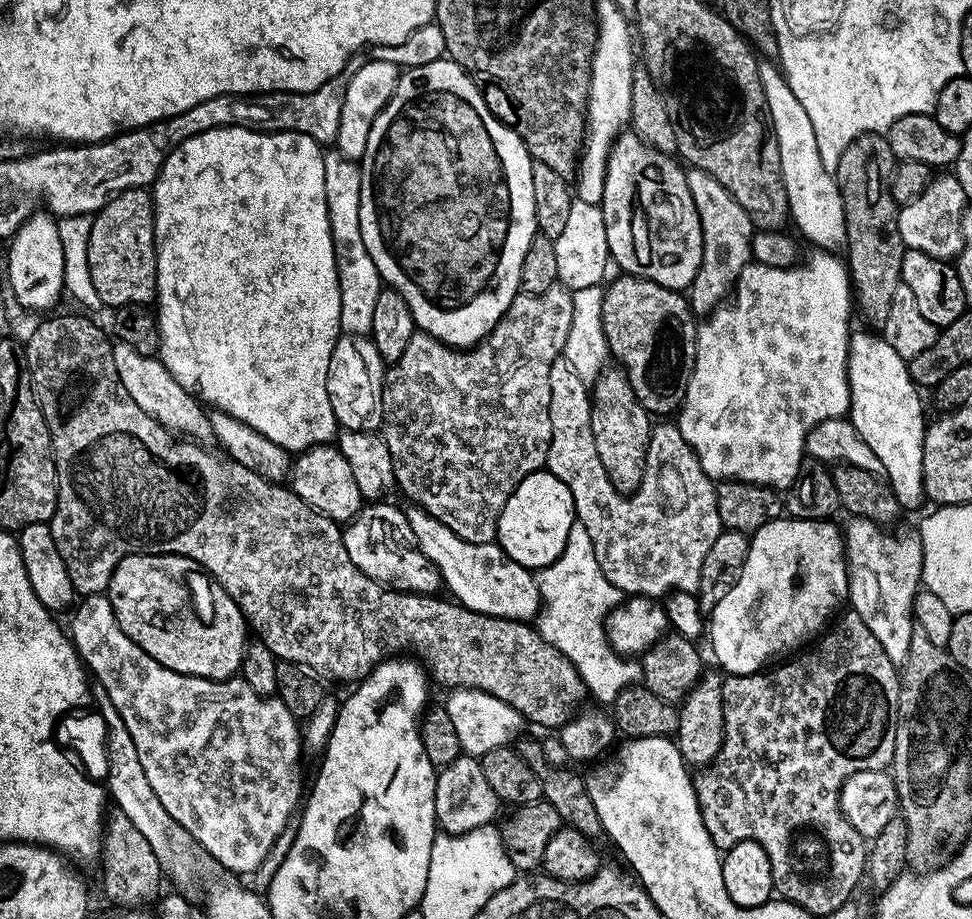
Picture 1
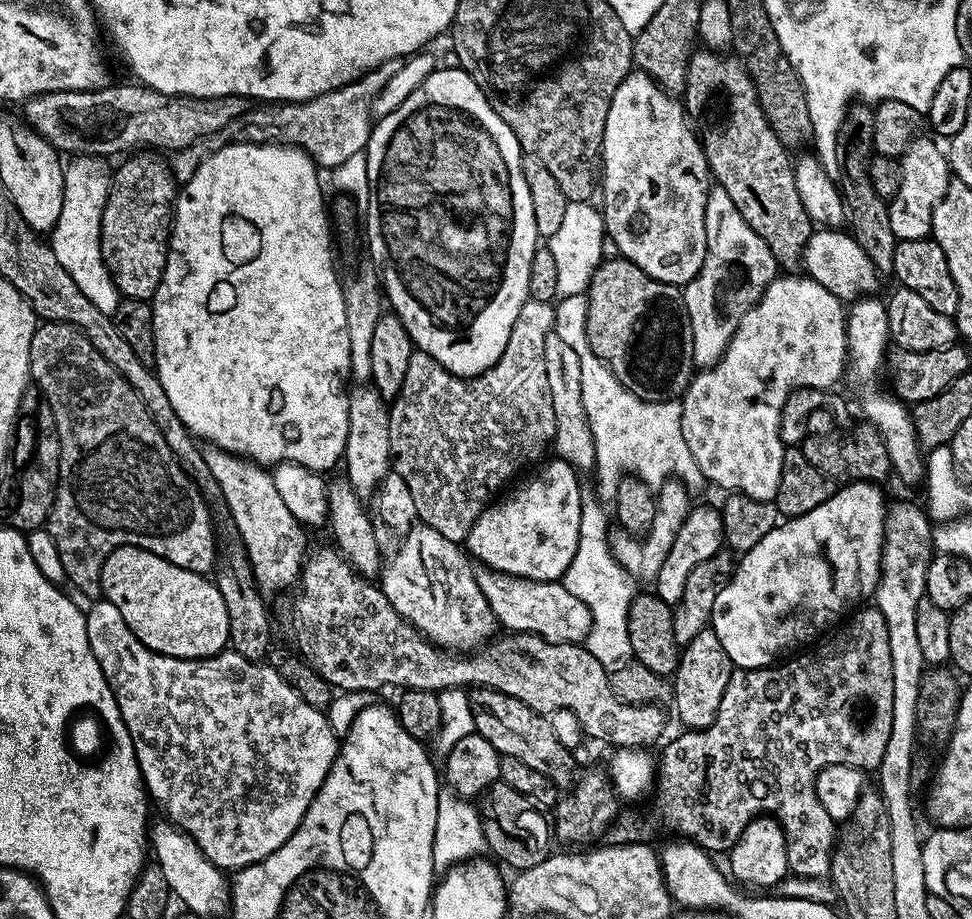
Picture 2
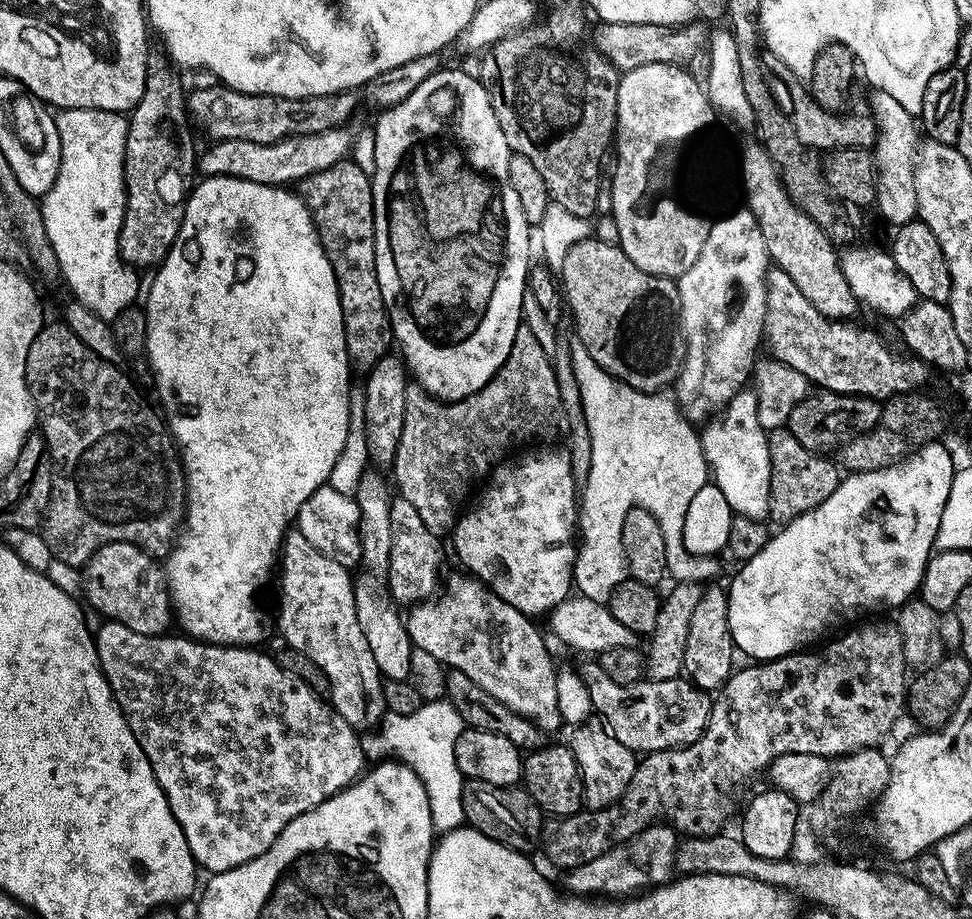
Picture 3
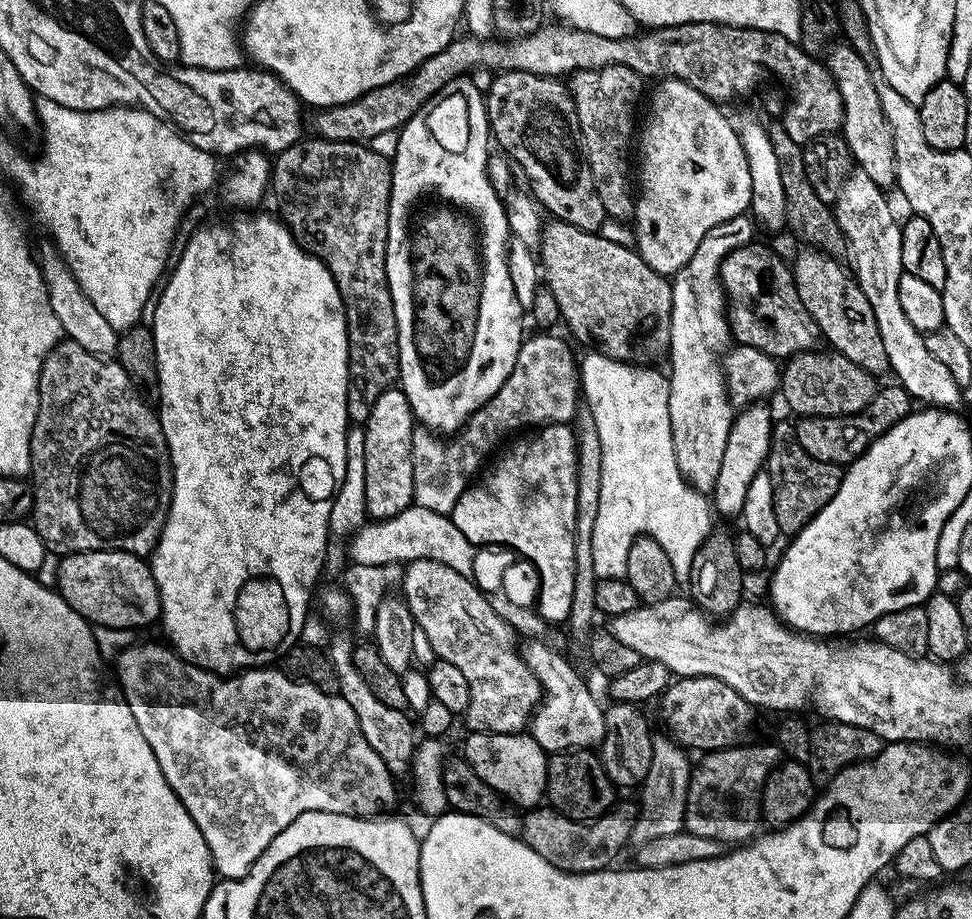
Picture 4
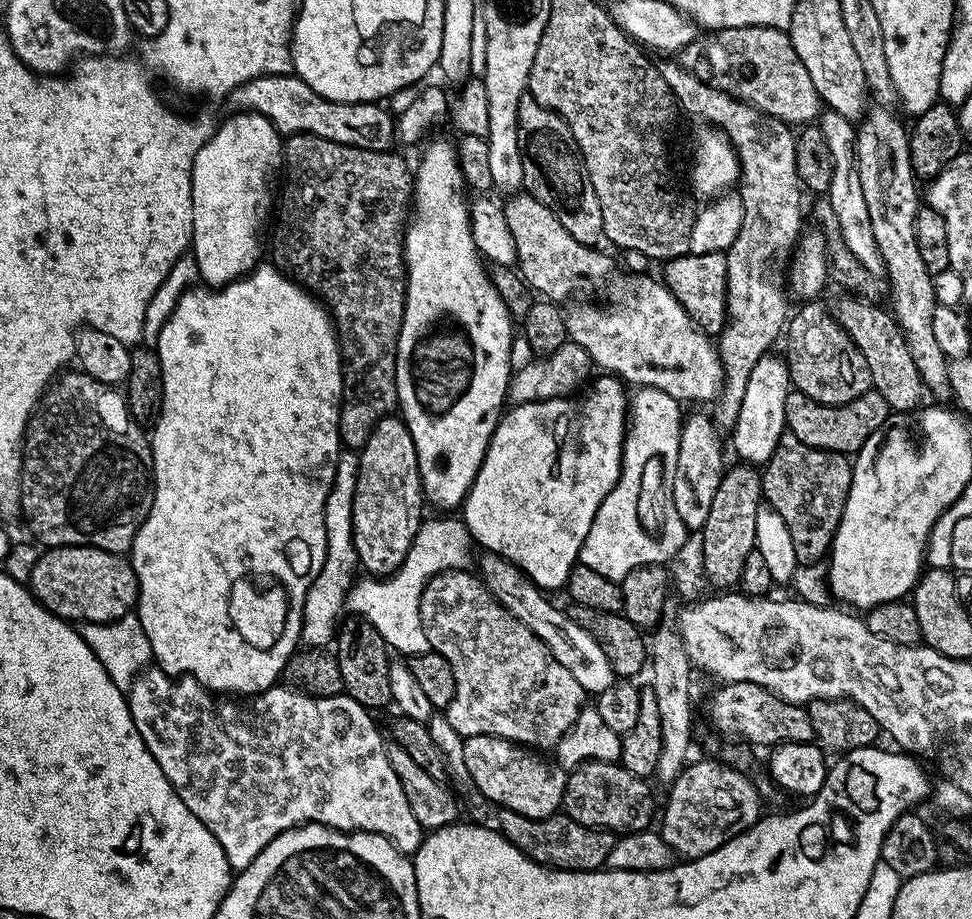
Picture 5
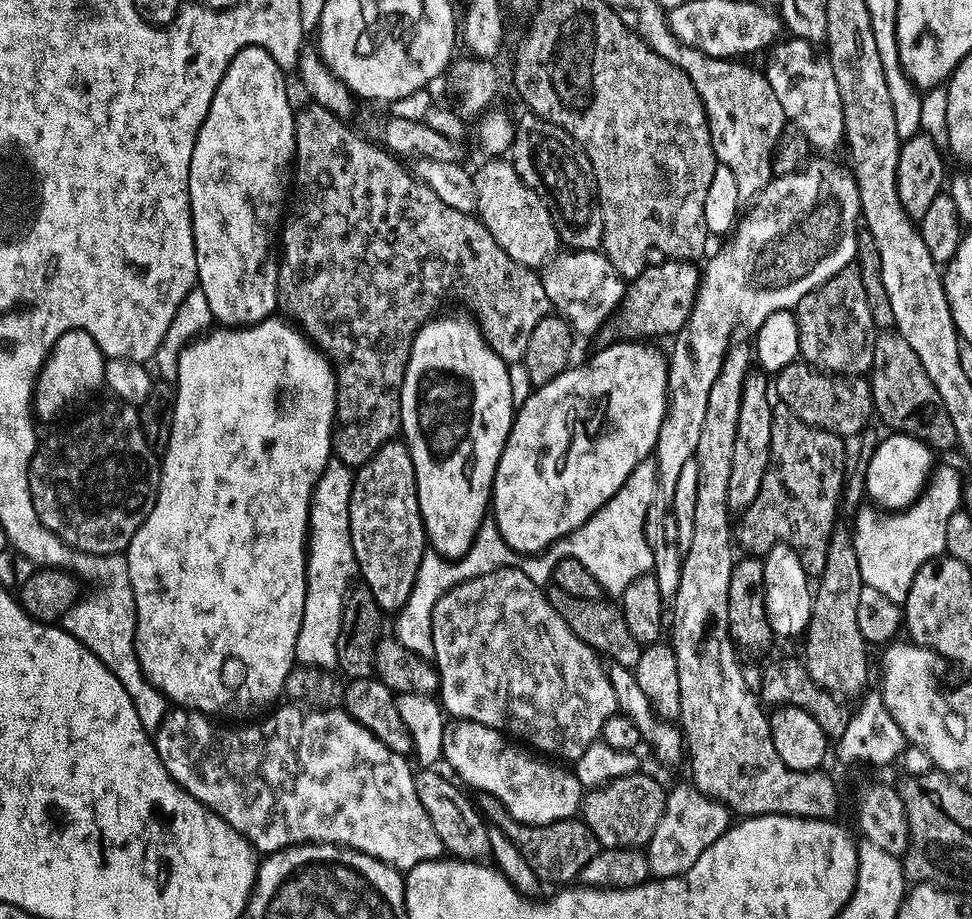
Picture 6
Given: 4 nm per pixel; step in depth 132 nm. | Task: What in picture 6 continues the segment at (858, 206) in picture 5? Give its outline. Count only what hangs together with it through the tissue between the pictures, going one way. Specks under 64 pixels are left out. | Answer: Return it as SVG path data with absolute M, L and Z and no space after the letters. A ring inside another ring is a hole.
M784 38L772 45L768 56L766 75L770 90L778 97L787 123L798 126L806 134L809 145L817 153L832 154L845 143L842 98L838 98L838 82L834 82L834 70L827 59L816 57L813 41Z

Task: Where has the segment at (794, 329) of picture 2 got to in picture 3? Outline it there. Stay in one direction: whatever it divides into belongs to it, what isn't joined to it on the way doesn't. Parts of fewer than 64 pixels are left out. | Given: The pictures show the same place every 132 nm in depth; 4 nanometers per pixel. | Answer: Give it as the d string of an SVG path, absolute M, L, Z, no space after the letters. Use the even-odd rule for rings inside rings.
M755 391L737 392L735 398L727 404L720 415L717 415L707 425L709 428L703 429L702 432L704 457L708 460L711 479L722 490L722 494L726 494L726 502L730 502L735 515L764 520L768 516L770 506L770 450L768 449L768 432L758 422Z

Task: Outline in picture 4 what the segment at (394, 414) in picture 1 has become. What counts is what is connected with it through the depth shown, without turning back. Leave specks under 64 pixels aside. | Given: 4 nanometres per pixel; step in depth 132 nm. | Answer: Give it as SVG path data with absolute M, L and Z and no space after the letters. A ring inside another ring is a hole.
M552 334L540 335L544 336L529 335L521 343L514 370L510 370L510 378L502 382L498 394L491 396L474 412L459 432L444 439L438 438L437 433L423 426L412 431L410 462L414 464L412 498L415 504L443 516L451 514L458 498L469 488L474 477L511 432L519 428L532 430L546 424L573 423L580 400L577 361L576 364L572 361L571 350L558 337L548 336Z

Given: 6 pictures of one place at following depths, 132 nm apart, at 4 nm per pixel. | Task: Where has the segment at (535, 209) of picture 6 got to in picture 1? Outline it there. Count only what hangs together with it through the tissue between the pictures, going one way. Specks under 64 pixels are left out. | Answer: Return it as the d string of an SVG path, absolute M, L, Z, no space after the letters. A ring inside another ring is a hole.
M625 274L618 276L612 285L604 288L602 302L602 330L606 334L611 359L627 374L641 406L649 414L667 417L664 416L667 412L675 413L679 409L686 394L686 386L690 382L690 374L694 370L697 317L693 313L689 297L677 289L650 282L646 277Z

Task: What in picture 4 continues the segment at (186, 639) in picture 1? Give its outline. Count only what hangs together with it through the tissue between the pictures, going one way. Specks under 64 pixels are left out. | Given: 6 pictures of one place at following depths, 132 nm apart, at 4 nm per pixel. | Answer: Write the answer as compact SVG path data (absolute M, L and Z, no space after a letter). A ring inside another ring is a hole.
M71 552L69 556L59 557L54 587L82 618L93 626L101 628L126 628L137 630L147 624L156 624L160 619L160 595L154 582L151 563L145 557L129 552Z

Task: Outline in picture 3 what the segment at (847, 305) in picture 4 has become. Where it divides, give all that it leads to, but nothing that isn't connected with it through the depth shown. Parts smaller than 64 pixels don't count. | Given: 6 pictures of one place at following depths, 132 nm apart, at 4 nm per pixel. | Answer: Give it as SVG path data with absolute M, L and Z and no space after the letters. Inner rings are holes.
M763 143L748 144L740 156L740 176L744 179L744 196L748 199L747 211L754 214L762 230L771 263L786 270L794 286L810 298L810 302L829 320L848 320L856 312L858 301L846 274L842 274L837 245L790 198L780 177L780 169L770 158Z

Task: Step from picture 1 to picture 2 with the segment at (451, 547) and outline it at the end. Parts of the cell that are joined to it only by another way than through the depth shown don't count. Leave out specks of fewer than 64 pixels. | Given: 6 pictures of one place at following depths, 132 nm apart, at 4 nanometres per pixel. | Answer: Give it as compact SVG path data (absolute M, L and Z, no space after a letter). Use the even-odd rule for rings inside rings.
M481 567L476 572L476 581L482 594L486 594L486 602L492 613L496 615L497 625L501 629L507 630L509 633L529 632L555 644L580 644L587 641L588 631L592 629L590 610L580 598L574 598L574 594L570 594L570 590L566 590L566 586L562 582L527 580L521 576L511 576L505 572L494 572L485 567Z

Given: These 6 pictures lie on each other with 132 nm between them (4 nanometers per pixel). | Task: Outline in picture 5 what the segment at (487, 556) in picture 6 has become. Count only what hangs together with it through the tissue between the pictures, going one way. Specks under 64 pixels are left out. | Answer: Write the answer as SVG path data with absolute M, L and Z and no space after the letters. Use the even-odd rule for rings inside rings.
M425 519L410 546L410 554L406 554L406 562L402 562L402 566L398 566L396 572L387 578L360 578L353 583L351 590L348 591L347 611L349 613L352 611L354 615L360 616L356 618L359 618L363 623L374 626L374 630L378 630L378 634L382 634L382 638L388 643L389 649L401 657L417 656L429 651L428 639L422 630L422 618L420 617L422 594L428 583L438 574L467 569L469 567L468 563L471 565L474 560L472 548L474 549L474 541L472 535L468 533L468 528L463 519Z

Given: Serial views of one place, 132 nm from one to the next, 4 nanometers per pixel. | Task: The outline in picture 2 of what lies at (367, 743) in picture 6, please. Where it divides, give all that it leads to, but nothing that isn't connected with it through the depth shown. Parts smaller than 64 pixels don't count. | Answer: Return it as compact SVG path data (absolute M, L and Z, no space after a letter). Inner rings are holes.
M103 598L97 599L96 604L86 612L86 638L90 638L90 650L94 650L94 658L98 658L98 666L102 666L102 674L118 702L118 710L124 719L126 730L130 730L130 738L134 742L134 750L140 767L140 777L144 780L145 789L153 801L164 804L168 811L167 819L177 828L188 835L200 847L202 854L210 858L216 867L221 870L239 870L258 863L262 858L274 854L278 846L282 846L294 834L294 830L302 822L310 802L318 794L322 782L330 774L332 764L338 755L338 736L332 729L332 724L327 720L321 709L310 706L310 702L302 702L298 690L291 688L288 683L277 674L267 662L247 660L231 650L225 650L217 656L208 656L205 660L183 660L173 656L163 656L150 650L122 622L122 614L118 614L118 606L114 602Z

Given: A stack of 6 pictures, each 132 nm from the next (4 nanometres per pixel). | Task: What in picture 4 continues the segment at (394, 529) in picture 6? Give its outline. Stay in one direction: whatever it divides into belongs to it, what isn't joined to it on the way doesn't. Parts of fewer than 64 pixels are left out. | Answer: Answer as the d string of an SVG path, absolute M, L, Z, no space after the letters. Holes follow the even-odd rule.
M393 386L374 402L370 418L363 424L364 461L366 462L366 510L372 520L394 518L402 510L411 508L414 501L414 464L410 462L412 431L418 421L412 415L412 407L406 394Z

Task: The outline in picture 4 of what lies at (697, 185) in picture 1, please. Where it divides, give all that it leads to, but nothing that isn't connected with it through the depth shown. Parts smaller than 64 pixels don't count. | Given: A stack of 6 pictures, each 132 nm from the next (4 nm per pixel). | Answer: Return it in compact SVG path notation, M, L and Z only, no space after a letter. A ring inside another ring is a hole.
M747 215L735 216L726 222L722 222L718 226L714 226L714 230L710 230L706 234L706 238L702 238L702 242L698 246L698 250L694 254L694 258L690 258L690 262L686 262L686 266L682 266L682 270L671 277L672 286L672 321L670 322L670 342L668 343L668 352L672 356L672 372L668 376L668 385L670 386L670 430L672 431L672 441L674 442L674 461L675 471L679 472L684 483L691 486L697 493L711 493L713 486L718 482L718 470L722 470L722 454L726 454L726 442L730 438L730 430L732 429L732 421L734 419L734 405L728 398L728 385L724 383L724 369L722 367L721 357L719 354L727 353L730 347L730 320L726 315L726 293L720 283L720 264L725 256L729 256L736 248L742 248L745 244L753 239L754 224Z

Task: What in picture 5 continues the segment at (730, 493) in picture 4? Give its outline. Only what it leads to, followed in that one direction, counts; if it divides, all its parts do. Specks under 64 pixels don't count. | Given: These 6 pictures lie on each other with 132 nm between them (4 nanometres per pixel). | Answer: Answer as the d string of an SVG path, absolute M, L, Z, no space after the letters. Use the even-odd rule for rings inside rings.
M766 354L758 358L758 363L754 365L750 382L746 382L746 395L742 398L740 417L730 432L732 448L740 455L737 457L741 461L755 462L760 466L768 463L786 431L786 398L790 391L788 366L781 357L779 360L772 355Z

